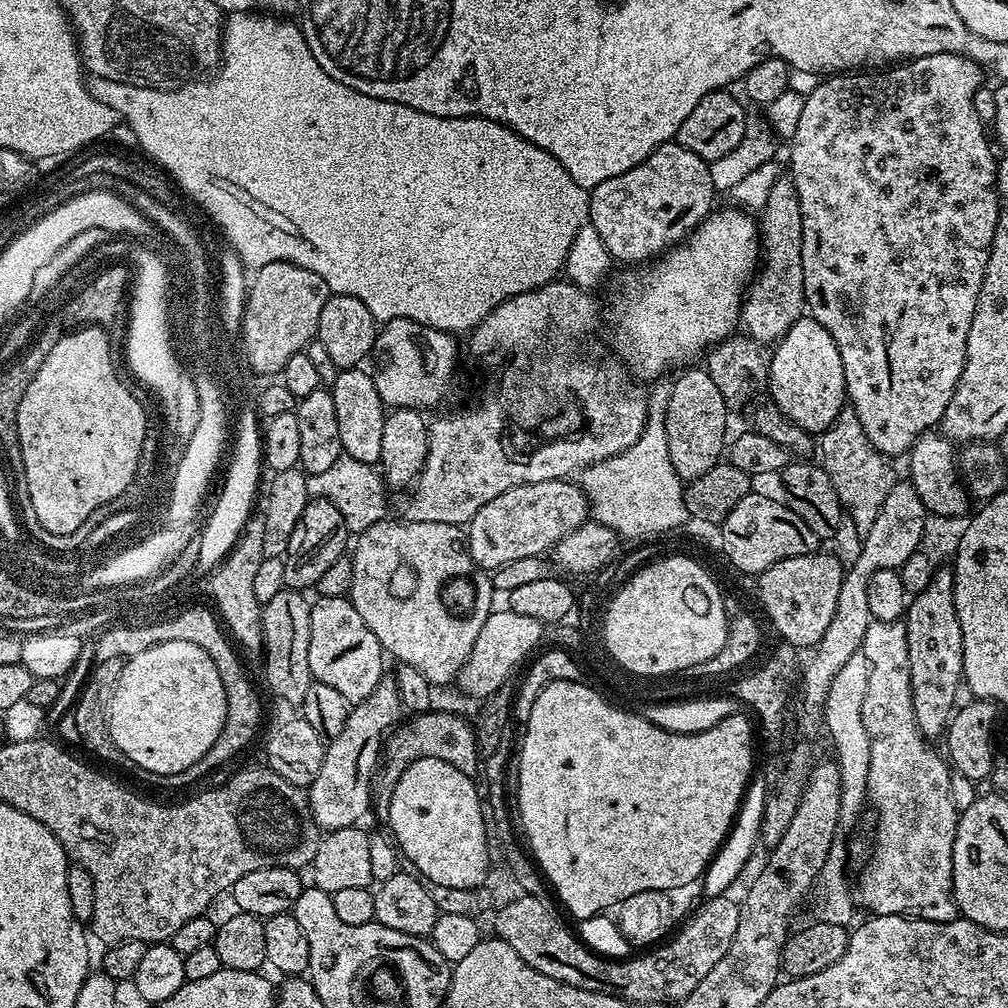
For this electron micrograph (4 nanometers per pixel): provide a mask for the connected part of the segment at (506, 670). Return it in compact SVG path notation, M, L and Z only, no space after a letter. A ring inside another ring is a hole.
M493 610L486 622L482 622L482 630L478 630L478 638L474 638L474 650L470 650L454 681L455 687L458 686L466 695L473 696L476 702L493 696L499 688L505 687L509 683L508 675L519 666L520 660L527 661L537 651L536 643L546 632L545 625L539 624L534 618L526 618L511 610L503 611Z

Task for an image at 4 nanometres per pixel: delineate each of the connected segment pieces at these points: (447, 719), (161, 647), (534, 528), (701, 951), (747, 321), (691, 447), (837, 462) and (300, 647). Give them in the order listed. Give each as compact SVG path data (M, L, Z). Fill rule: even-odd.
M439 710L417 713L407 720L398 724L385 737L382 749L382 763L372 803L373 817L376 816L382 824L386 824L389 820L393 788L398 784L398 778L405 773L412 762L421 760L422 757L436 758L450 763L456 770L461 770L462 773L471 776L477 773L480 766L475 729L469 721L467 723L450 712L439 712Z
M166 641L150 646L124 660L121 677L118 678L118 688L114 693L114 700L110 702L110 732L113 734L114 742L117 743L119 750L122 750L122 754L148 774L153 777L177 776L182 770L190 770L190 766L194 766L194 762L201 760L210 750L210 746L214 746L225 722L226 690L222 686L222 678L218 678L218 666L214 666L214 658L210 658L210 654L206 654L206 650L202 650L202 646L194 646L194 642Z
M562 479L523 484L486 502L469 521L468 553L476 566L485 570L504 567L520 558L543 557L565 534L581 528L589 516L589 502L579 483Z
M521 895L512 898L505 908L499 909L497 907L495 909L495 935L499 939L505 940L518 954L518 958L522 958L522 962L534 966L534 970L538 970L550 978L558 978L558 982L566 982L570 986L578 986L582 990L602 990L606 994L614 994L638 1002L641 1006L668 1004L671 1000L673 1002L685 1000L690 994L690 990L694 990L694 986L698 986L698 982L702 982L702 978L706 978L706 974L710 974L710 970L714 970L714 965L721 960L722 954L726 954L726 950L730 950L730 942L734 942L734 933L738 931L740 906L730 902L724 895L705 899L703 903L704 905L697 910L696 917L669 944L664 944L661 948L646 953L645 956L632 954L627 958L611 959L600 955L589 949L571 927L568 929L555 916L556 912L552 908L546 910L536 903L536 900L524 900Z
M781 178L774 182L764 208L758 212L758 231L762 259L744 293L742 328L748 339L757 344L775 346L806 312L802 278L802 214L798 190L791 179Z
M685 367L681 371L685 372L673 379L673 389L666 413L670 463L684 482L701 478L711 467L721 463L726 452L726 441L729 439L730 405L722 398L722 390L714 386L714 378L710 378L709 373L703 367L692 367ZM724 439L726 439L725 444Z
M846 406L835 422L821 433L818 450L822 452L821 465L830 474L841 507L847 517L852 519L858 532L864 536L877 518L886 496L897 484L898 475L891 465L893 463L881 455L866 437L866 432L851 406Z
M284 587L274 598L263 601L260 635L264 652L264 676L276 696L288 704L303 705L306 690L312 685L310 670L310 614L312 604L303 591Z

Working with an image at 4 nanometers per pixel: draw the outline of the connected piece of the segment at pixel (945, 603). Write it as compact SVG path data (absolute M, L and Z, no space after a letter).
M937 567L932 581L908 602L906 646L910 662L910 686L914 702L914 718L926 738L943 737L948 721L957 707L956 691L962 688L964 675L964 643L954 602L954 572L951 567Z

